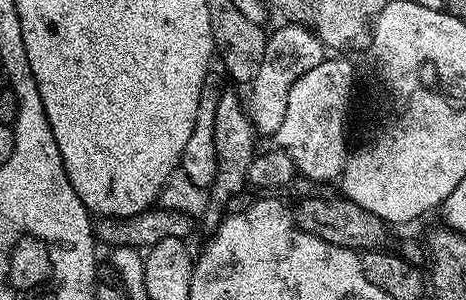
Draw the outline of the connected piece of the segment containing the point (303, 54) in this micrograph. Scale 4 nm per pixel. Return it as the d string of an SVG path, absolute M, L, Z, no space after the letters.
M280 23L273 33L267 34L266 51L262 55L262 67L258 67L258 75L250 82L249 93L246 93L248 114L257 134L275 135L278 127L282 127L282 119L286 119L286 103L290 99L290 87L306 71L318 67L326 59L326 50L319 37L307 25Z

